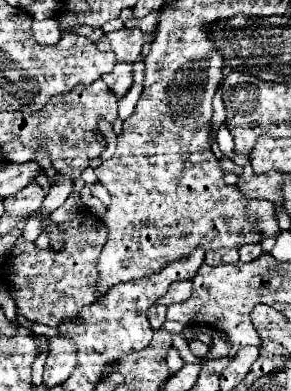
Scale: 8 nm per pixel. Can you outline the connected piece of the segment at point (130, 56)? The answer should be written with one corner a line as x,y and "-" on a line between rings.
137,27
119,29
119,31
113,31
113,33
105,33
97,41
97,49
99,51
113,51
117,55
119,63
135,63
143,45
151,43
153,39
155,39
155,31
147,35

